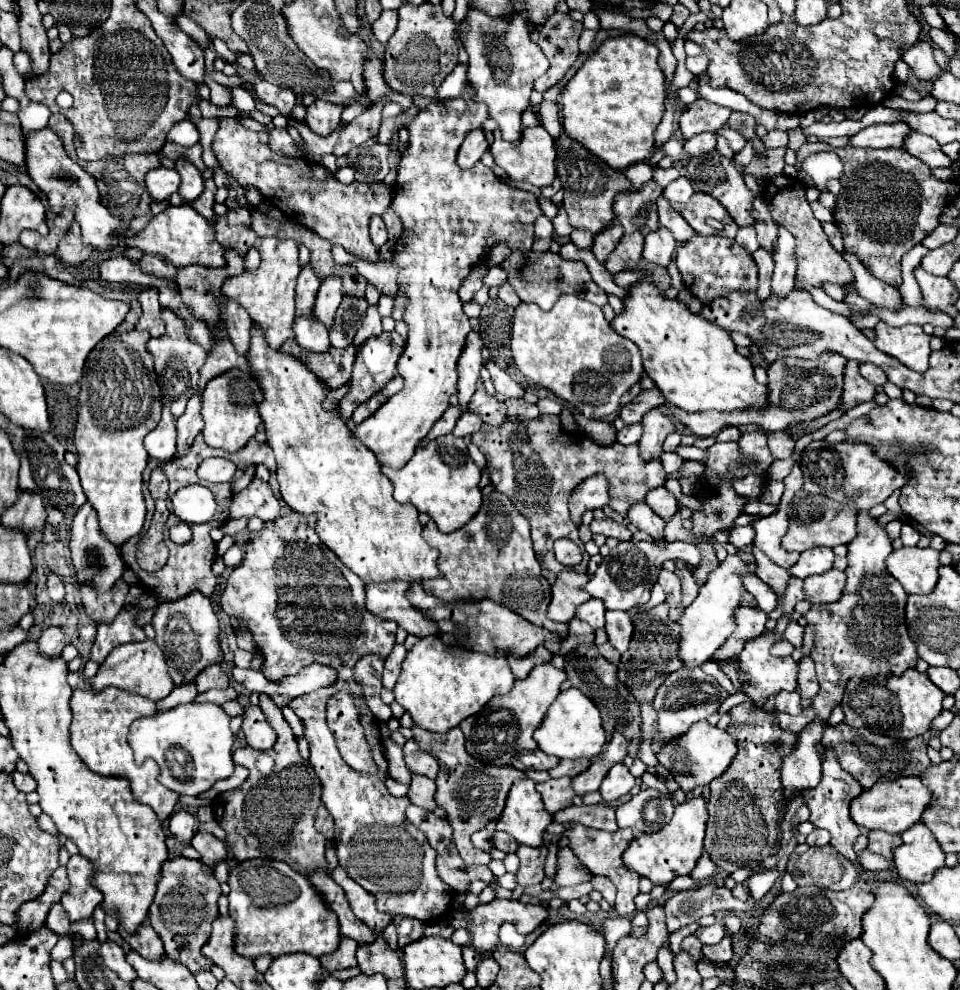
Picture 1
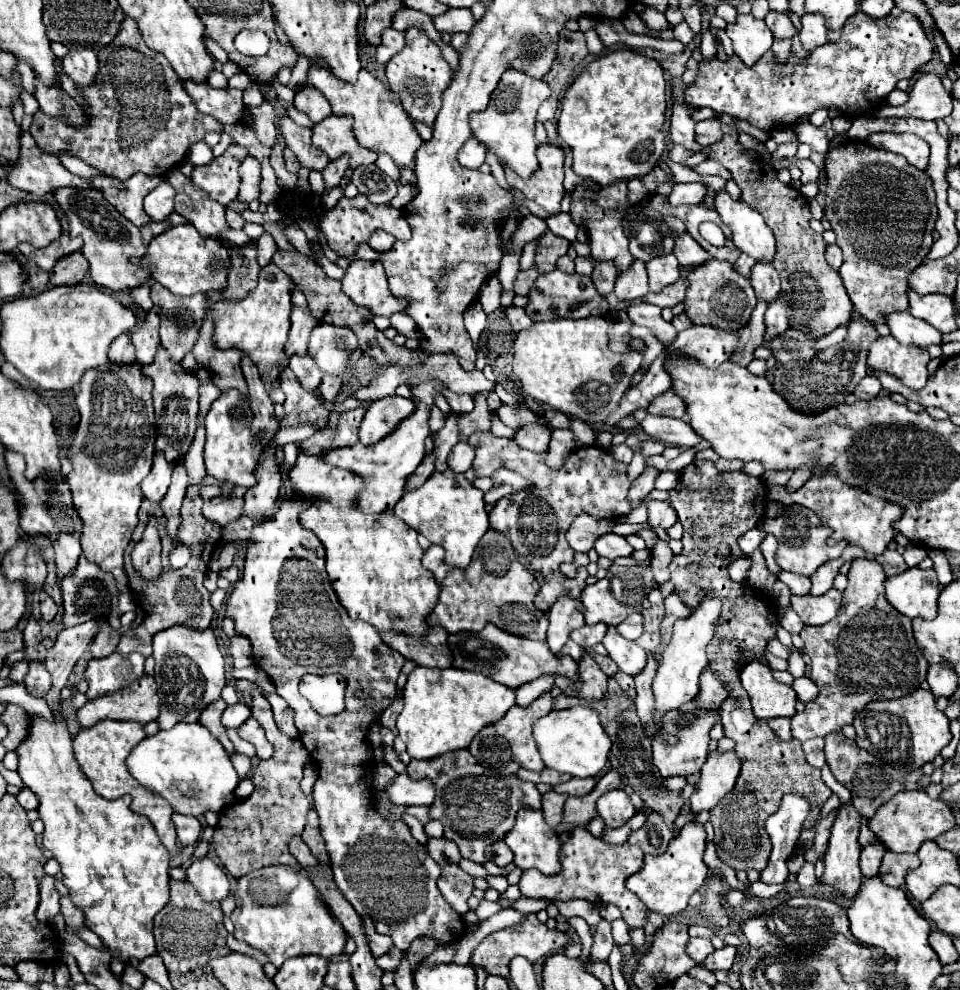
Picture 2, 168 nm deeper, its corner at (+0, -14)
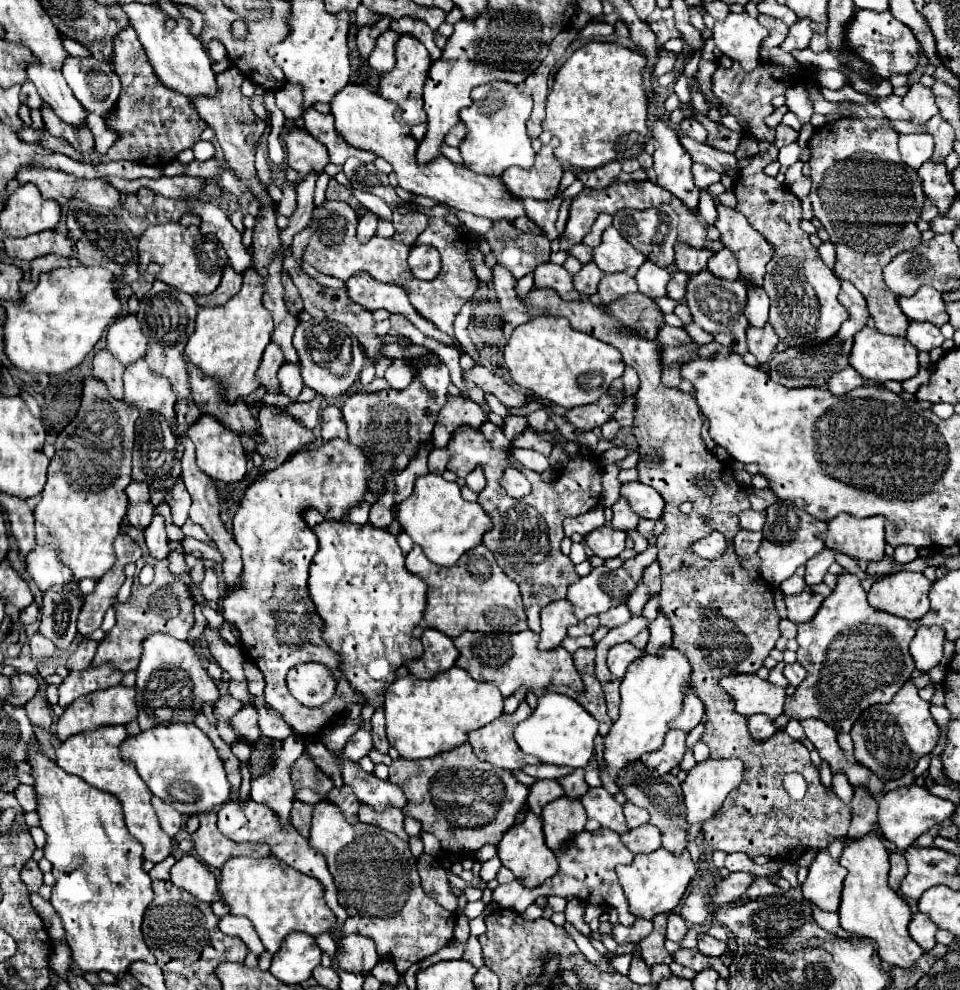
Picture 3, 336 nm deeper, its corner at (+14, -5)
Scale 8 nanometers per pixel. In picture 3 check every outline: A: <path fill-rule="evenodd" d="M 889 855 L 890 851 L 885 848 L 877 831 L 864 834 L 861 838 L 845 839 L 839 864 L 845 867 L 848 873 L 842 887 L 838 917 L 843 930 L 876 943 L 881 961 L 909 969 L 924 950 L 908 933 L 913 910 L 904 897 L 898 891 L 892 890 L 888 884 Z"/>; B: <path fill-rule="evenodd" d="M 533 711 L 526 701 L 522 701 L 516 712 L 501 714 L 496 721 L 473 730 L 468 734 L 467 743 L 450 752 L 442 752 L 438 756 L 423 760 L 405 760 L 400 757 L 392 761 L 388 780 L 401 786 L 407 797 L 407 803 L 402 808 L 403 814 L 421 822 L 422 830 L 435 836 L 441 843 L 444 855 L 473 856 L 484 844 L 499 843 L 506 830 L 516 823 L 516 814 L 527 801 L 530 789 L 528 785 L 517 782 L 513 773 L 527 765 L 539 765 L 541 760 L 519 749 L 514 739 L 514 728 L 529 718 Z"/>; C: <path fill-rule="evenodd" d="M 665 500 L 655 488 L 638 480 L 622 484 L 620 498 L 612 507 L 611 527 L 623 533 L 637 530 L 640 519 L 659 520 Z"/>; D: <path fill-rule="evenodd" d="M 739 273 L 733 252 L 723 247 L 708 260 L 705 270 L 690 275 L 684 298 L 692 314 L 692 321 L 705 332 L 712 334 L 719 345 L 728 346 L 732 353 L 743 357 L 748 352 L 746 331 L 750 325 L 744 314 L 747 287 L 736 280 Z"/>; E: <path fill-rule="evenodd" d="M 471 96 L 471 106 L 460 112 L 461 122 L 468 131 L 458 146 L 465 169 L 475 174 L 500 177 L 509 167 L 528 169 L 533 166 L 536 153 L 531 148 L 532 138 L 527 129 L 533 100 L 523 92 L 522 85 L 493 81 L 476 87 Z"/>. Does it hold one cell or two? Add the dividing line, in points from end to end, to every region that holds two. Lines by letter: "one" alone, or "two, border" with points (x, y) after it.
A: one
B: two, border (467, 742), (472, 752), (479, 759), (488, 761), (512, 773)
C: two, border (620, 497), (626, 500), (629, 508), (640, 518)
D: two, border (706, 268), (719, 277), (735, 280)
E: one

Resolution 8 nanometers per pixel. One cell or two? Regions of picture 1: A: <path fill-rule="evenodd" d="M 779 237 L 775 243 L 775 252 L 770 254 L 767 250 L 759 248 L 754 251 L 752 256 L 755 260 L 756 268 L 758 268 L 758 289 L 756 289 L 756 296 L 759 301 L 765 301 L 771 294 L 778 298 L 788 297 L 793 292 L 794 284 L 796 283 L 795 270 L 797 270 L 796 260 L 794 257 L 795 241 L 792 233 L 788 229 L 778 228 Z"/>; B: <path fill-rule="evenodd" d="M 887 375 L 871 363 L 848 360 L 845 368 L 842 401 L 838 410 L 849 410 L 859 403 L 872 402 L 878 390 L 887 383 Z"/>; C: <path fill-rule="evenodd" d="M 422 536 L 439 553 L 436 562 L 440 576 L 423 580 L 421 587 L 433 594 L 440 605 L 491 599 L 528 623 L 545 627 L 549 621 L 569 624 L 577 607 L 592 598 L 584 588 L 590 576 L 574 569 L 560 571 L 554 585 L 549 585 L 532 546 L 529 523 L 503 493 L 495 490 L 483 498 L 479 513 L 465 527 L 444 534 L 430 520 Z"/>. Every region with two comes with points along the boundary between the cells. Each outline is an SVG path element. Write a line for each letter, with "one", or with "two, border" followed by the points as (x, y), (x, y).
A: two, border (772, 254), (773, 269), (770, 280), (770, 290), (772, 293)
B: two, border (859, 363), (858, 371), (877, 390)
C: two, border (550, 586), (551, 598), (546, 614), (551, 620)

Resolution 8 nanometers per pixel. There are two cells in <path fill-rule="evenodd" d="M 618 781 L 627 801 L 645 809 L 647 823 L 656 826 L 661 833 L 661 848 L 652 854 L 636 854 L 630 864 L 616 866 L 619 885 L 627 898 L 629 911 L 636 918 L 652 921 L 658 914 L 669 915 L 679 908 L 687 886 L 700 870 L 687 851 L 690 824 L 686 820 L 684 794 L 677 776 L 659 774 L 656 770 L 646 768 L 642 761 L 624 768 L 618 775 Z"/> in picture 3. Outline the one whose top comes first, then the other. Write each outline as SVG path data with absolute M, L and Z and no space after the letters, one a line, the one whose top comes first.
M643 762L627 766L618 775L618 781L622 785L622 792L629 803L645 809L647 812L647 823L656 826L661 833L661 847L671 854L681 855L687 851L690 824L686 820L687 809L684 804L681 782L673 774L659 774L656 770L646 768Z
M663 847L652 854L636 854L630 864L616 866L619 885L627 898L629 911L636 918L650 921L658 914L669 915L679 908L687 886L699 870L699 865L692 862L689 851L675 855Z

